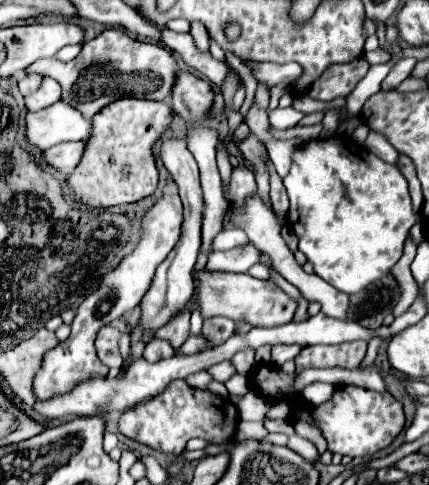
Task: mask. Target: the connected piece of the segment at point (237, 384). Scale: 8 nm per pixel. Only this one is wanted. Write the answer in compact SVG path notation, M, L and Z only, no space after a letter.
M234 374L234 376L226 382L226 388L228 388L228 394L230 394L230 396L244 396L244 394L250 390L250 382L248 382L246 376Z

